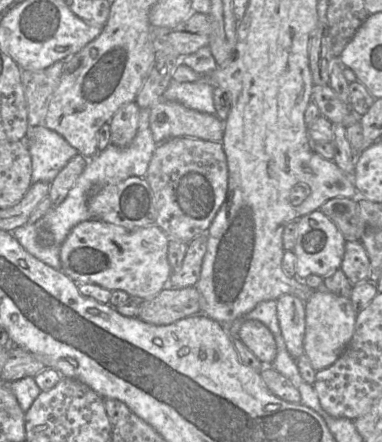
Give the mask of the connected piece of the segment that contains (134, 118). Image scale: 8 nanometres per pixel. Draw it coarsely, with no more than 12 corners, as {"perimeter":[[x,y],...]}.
{"perimeter":[[121,106],[111,118],[110,143],[127,147],[136,136],[140,107]]}

